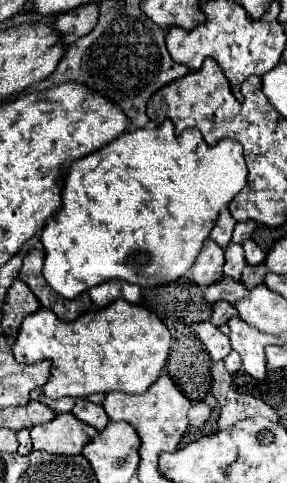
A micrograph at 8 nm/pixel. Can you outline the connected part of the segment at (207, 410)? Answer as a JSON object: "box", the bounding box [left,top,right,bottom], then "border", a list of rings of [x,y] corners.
{"box":[189,402,211,426],"border":[[[197,402],[197,404],[193,404],[191,410],[189,410],[191,426],[201,426],[201,424],[205,424],[207,418],[209,418],[209,414],[211,414],[211,406],[209,406],[207,402]]]}

